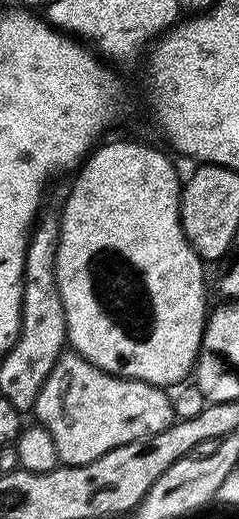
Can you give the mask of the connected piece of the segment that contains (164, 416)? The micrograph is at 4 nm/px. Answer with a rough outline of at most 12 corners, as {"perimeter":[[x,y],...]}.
{"perimeter":[[63,354],[33,418],[88,465],[175,422],[163,388]]}

